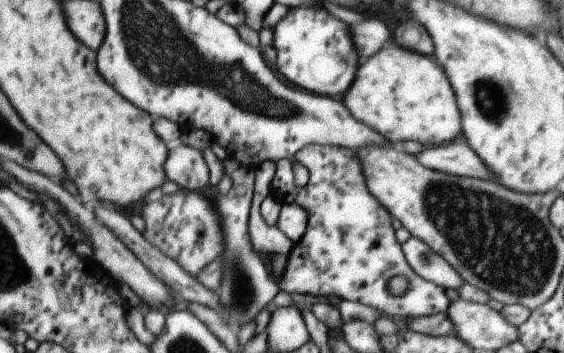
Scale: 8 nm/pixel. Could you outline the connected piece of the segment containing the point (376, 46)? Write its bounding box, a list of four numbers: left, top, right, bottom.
[349,20,391,58]

